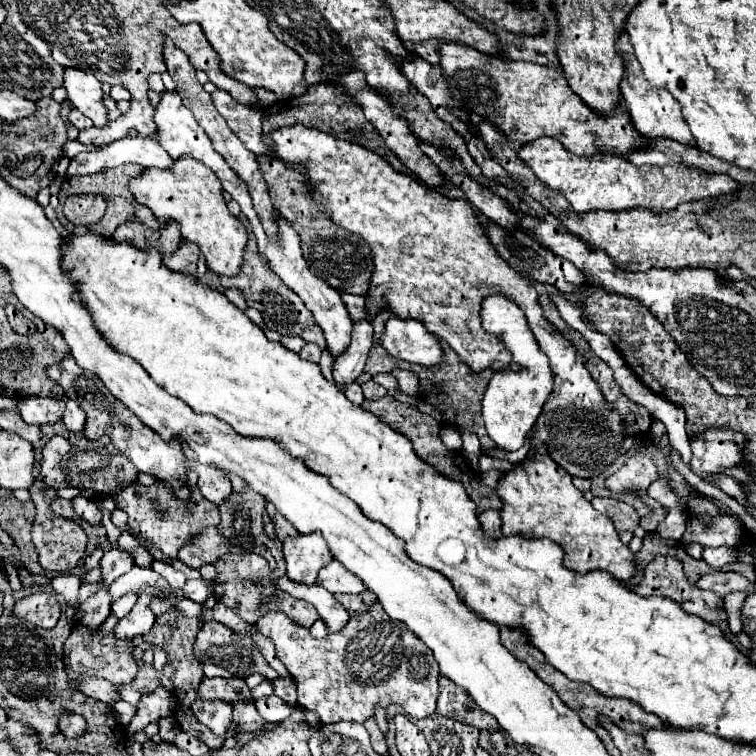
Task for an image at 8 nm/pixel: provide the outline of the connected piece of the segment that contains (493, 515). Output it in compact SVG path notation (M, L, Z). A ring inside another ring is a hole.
M485 511L479 515L479 521L481 521L481 529L485 533L485 537L489 539L497 539L501 537L501 517L499 517L499 511Z

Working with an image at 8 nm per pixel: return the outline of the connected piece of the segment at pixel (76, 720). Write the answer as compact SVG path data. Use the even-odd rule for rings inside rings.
M63 715L59 727L67 737L77 737L85 731L85 719L81 715Z

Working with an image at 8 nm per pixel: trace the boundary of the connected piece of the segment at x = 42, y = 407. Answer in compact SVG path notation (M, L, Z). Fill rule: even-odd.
M29 397L29 399L21 399L17 409L25 423L49 425L61 419L65 411L65 401L53 397Z

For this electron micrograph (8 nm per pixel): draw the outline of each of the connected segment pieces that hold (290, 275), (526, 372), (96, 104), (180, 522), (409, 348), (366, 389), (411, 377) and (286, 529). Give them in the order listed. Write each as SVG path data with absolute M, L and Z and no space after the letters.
M277 213L277 223L279 223L279 243L269 243L267 235L263 231L255 233L257 237L257 247L259 251L269 259L271 269L283 279L283 283L287 287L291 287L301 301L305 303L305 307L313 313L317 325L323 329L325 339L327 339L327 351L331 353L331 357L341 355L351 341L351 319L349 319L349 311L345 311L345 303L341 301L341 293L333 287L329 287L325 281L317 279L311 269L307 267L303 255L301 255L301 247L299 247L299 237L295 233L295 229Z
M493 293L481 301L481 327L487 335L499 337L505 347L513 353L513 363L521 367L521 371L497 371L483 395L483 419L489 437L497 443L499 449L517 451L525 443L525 435L533 429L543 403L547 401L553 389L553 373L549 369L547 355L539 349L535 335L529 331L529 323L521 307L509 301L507 295Z
M65 67L63 73L63 87L67 89L67 99L75 109L79 109L83 115L87 115L97 127L103 127L107 123L105 119L105 105L103 101L103 91L101 91L101 81L91 73L75 67Z
M155 481L153 485L141 485L141 483L133 483L129 485L123 493L115 495L115 505L119 509L123 509L129 515L129 529L139 535L145 541L151 541L165 557L169 559L177 559L177 551L189 543L189 539L193 539L193 535L199 535L205 527L217 527L219 525L219 509L217 505L209 503L205 497L201 497L201 505L191 505L191 511L185 511L183 503L179 501L177 507L165 517L157 517L151 501L157 499L161 495L161 483Z
M391 317L385 325L381 345L395 357L423 367L437 367L443 361L439 339L417 319Z
M367 381L361 387L363 387L363 393L365 393L365 399L381 399L381 397L387 395L387 389L377 385L375 381Z
M393 369L391 375L397 379L399 389L407 395L417 395L419 393L419 377L413 371L401 371L401 369Z
M267 503L267 513L275 523L275 533L277 533L279 539L283 539L287 535L297 535L297 529L293 529L293 525L279 511L275 511L275 507L271 503Z

